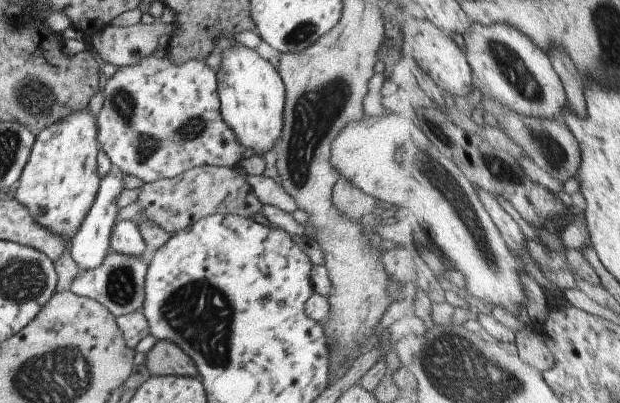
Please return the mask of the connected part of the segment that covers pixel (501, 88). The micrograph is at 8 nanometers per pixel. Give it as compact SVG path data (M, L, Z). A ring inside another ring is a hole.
M474 23L471 32L463 37L465 52L468 52L468 61L472 64L478 85L485 92L492 94L492 98L497 102L525 116L540 119L557 119L563 116L567 108L567 93L562 80L556 73L548 53L538 49L523 33L509 25L485 26Z

